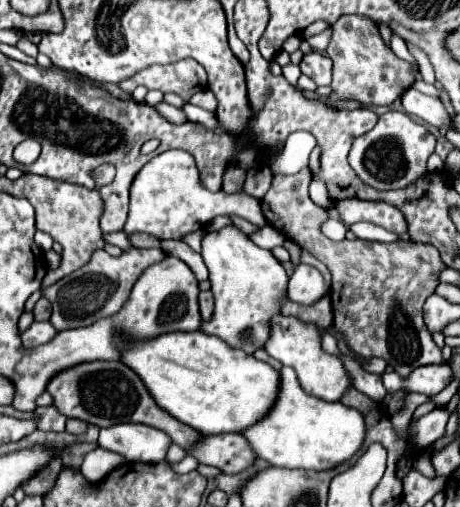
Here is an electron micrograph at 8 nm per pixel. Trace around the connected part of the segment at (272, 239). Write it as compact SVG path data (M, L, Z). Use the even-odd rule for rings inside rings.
M265 224L261 232L251 234L249 238L251 238L257 246L267 248L267 250L271 250L271 248L275 248L275 246L281 246L281 242L285 242L285 236L283 236L277 228L273 228L273 226L269 226L269 224Z

